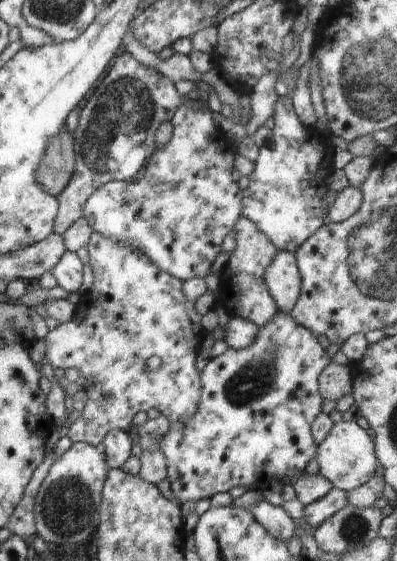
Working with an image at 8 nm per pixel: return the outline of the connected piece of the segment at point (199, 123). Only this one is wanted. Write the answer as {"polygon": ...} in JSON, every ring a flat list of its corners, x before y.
{"polygon":[[204,98,202,107,199,107,197,103,193,105,184,101,177,108,177,111,173,114,170,122,173,125,172,137,162,149,153,152,153,155,149,159,144,176,135,182,113,180,102,185,99,189,96,189,89,196,89,199,84,205,84,218,88,221,88,224,94,232,101,233,102,236,113,238,117,242,130,245,133,248,142,251,161,271,185,282,194,277,204,279,204,277,207,277,207,275,210,274,211,265,213,261,215,261,215,257,217,257,217,255,222,251,221,244,223,243,223,239,225,239,225,236,232,231,236,221,241,217,241,200,243,192,239,188,238,183,231,178,231,170,234,167,234,159,237,151,229,141,227,133,225,133,215,123,213,112,207,106]]}

